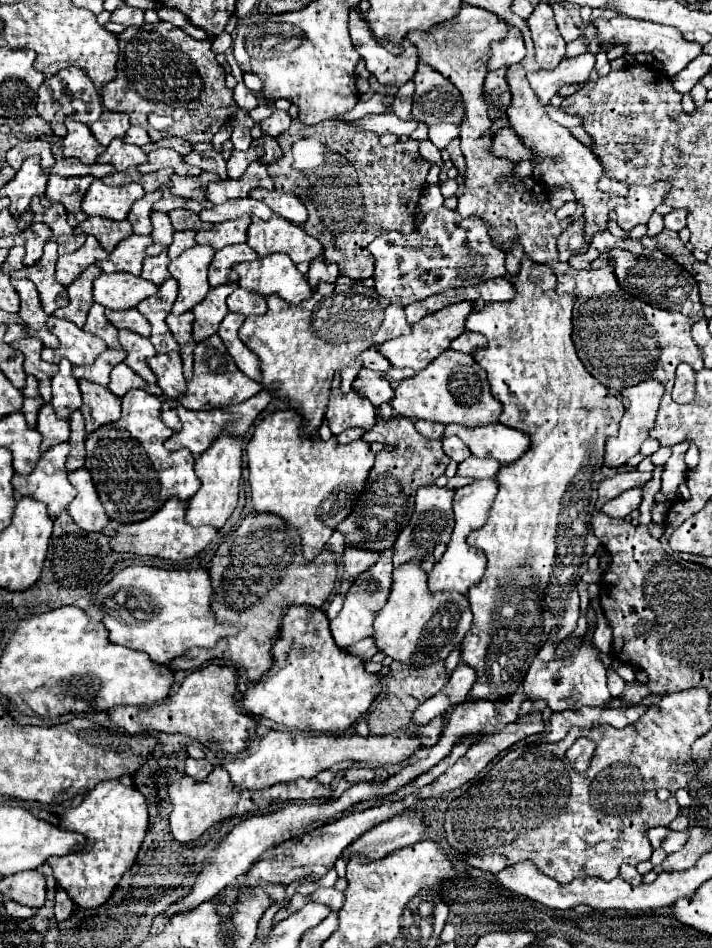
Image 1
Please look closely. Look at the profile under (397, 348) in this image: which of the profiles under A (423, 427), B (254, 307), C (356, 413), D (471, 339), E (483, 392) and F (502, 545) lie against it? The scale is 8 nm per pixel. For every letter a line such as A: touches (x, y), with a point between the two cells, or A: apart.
A: apart
B: apart
C: apart
D: touches (456, 337)
E: touches (432, 359)
F: touches (465, 319)

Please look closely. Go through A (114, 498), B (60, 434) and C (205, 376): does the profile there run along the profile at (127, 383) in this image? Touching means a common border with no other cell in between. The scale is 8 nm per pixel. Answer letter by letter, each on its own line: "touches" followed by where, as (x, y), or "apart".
A: touches (142, 390)
B: apart
C: apart

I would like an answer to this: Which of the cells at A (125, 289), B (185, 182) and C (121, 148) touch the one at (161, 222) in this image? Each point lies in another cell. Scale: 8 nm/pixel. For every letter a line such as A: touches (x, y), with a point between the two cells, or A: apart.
A: apart
B: apart
C: apart

